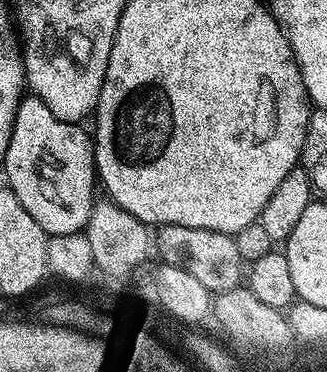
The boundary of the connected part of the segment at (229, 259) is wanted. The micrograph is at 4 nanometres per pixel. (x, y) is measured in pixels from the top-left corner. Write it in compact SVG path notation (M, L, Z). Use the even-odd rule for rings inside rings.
M165 224L157 232L157 256L167 267L185 270L185 274L197 278L197 282L201 282L201 286L205 286L212 294L233 290L240 287L245 280L245 261L241 258L237 242L230 232Z

